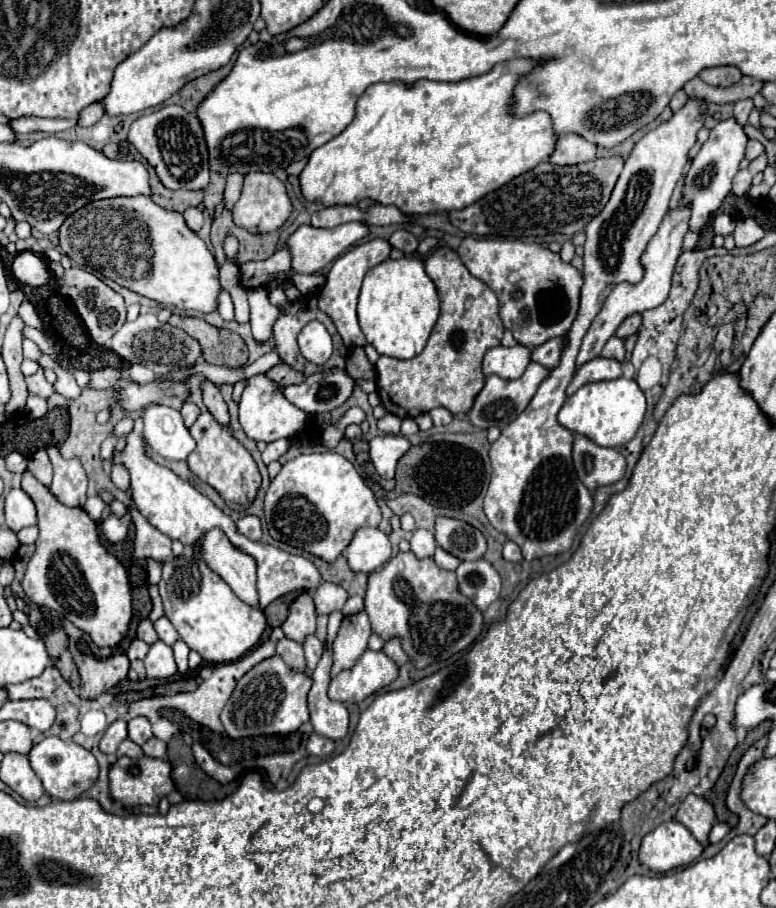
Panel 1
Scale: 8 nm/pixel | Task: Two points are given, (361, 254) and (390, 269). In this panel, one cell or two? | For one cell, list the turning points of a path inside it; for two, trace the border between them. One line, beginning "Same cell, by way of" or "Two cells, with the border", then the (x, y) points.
Two cells, with the border (357, 314), (359, 294), (365, 274), (373, 266), (377, 266), (377, 264), (381, 264), (381, 262), (385, 262), (385, 260), (390, 258)

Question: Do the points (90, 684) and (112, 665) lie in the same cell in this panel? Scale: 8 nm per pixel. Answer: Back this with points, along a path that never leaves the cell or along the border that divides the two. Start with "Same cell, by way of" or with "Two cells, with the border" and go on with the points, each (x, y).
Same cell, by way of (101, 672)

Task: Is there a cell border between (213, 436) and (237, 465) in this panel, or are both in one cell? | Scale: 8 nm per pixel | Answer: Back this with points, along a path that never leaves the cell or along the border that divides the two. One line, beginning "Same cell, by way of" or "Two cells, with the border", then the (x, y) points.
Same cell, by way of (213, 449)

